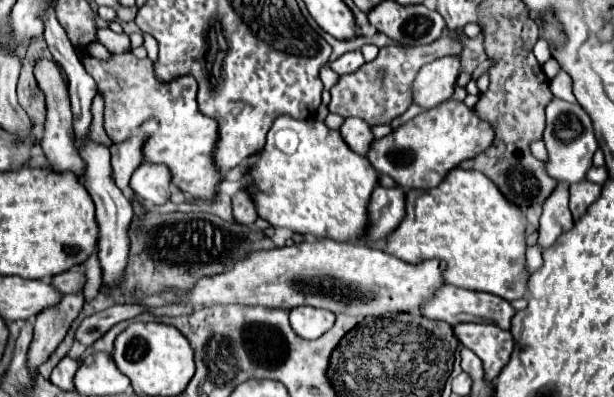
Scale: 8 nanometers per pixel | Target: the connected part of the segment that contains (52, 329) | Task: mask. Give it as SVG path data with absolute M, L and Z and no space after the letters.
M84 291L62 295L58 305L52 305L36 315L34 323L34 345L30 345L30 369L38 369L40 363L44 363L52 351L58 347L58 343L64 339L66 331L70 329L70 323L78 317L84 305Z

